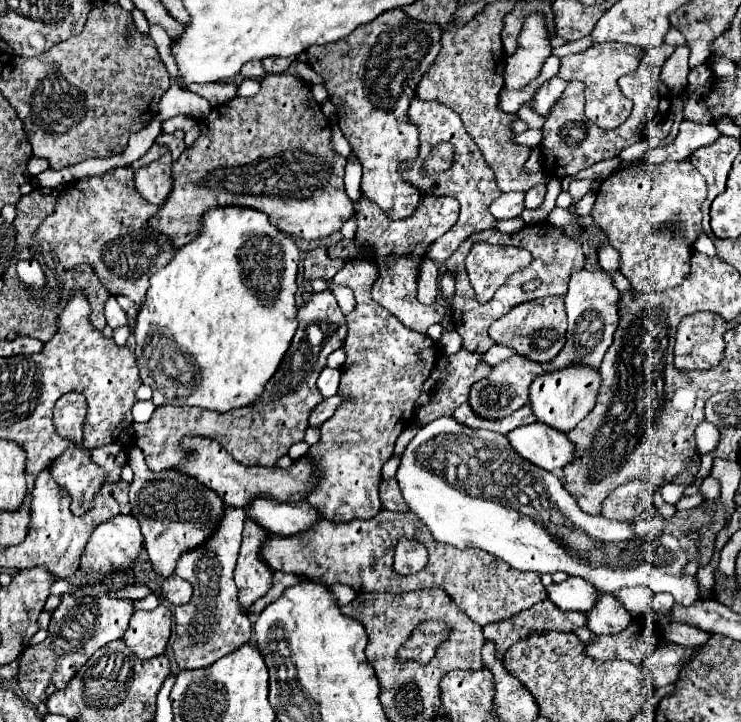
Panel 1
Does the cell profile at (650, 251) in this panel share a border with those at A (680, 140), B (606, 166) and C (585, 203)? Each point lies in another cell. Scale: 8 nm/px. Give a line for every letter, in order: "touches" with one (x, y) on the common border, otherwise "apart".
A: touches (667, 161)
B: touches (612, 173)
C: touches (594, 203)

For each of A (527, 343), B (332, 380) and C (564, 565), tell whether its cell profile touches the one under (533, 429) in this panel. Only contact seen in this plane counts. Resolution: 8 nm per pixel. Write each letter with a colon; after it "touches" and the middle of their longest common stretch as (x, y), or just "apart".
A: apart
B: apart
C: touches (524, 458)

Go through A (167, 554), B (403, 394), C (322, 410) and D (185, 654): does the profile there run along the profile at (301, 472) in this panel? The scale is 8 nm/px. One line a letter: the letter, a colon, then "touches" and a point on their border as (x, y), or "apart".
A: touches (203, 484)
B: touches (317, 476)
C: apart
D: touches (235, 506)

